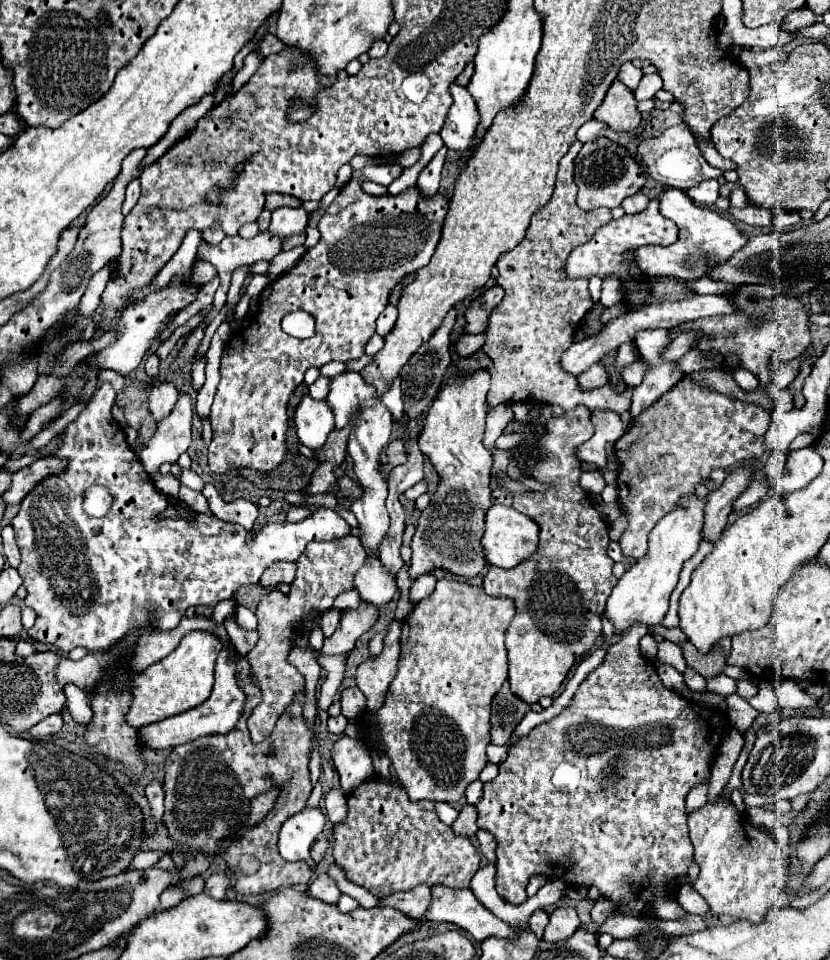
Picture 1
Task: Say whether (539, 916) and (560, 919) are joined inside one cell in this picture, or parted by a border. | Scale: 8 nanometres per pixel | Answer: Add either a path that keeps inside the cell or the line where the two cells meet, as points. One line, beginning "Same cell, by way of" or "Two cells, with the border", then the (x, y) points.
Two cells, with the border (542, 938), (544, 931), (546, 930), (546, 927), (549, 923), (549, 914)

